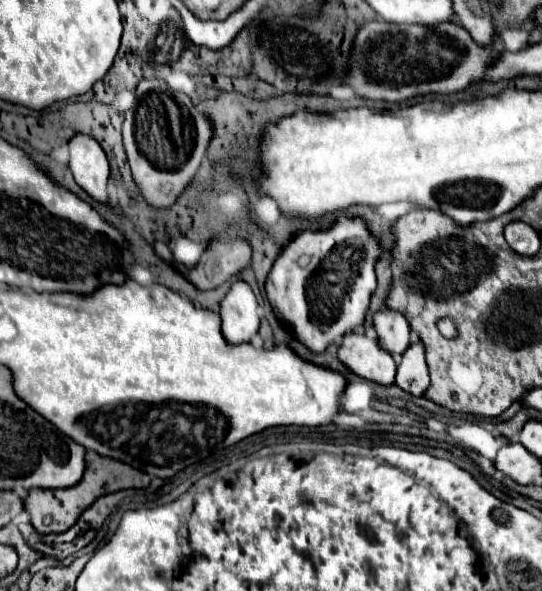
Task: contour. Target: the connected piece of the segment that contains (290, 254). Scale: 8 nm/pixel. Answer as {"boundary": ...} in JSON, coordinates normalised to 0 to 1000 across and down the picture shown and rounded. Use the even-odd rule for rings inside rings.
{"boundary":[[[624,367],[624,371],[616,374],[616,381],[605,384],[605,387],[594,387],[594,391],[572,391],[572,387],[565,387],[565,391],[557,391],[554,398],[546,398],[546,401],[520,421],[517,435],[509,438],[509,445],[506,445],[506,452],[502,452],[498,465],[494,465],[498,482],[491,482],[491,499],[494,499],[494,506],[498,506],[502,519],[506,519],[506,530],[513,533],[517,543],[531,547],[531,550],[542,557],[546,570],[550,570],[561,584],[568,584],[576,594],[587,594],[587,597],[598,594],[609,580],[624,577],[635,563],[653,560],[653,557],[661,557],[661,553],[672,550],[672,536],[675,536],[675,526],[679,526],[679,516],[683,516],[683,503],[686,503],[686,496],[694,492],[694,482],[697,482],[697,479],[694,479],[694,445],[697,445],[705,425],[708,425],[708,421],[705,421],[705,411],[701,411],[697,401],[679,387],[679,377],[675,377],[672,367]]]}

